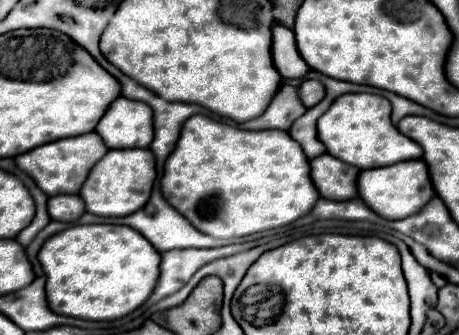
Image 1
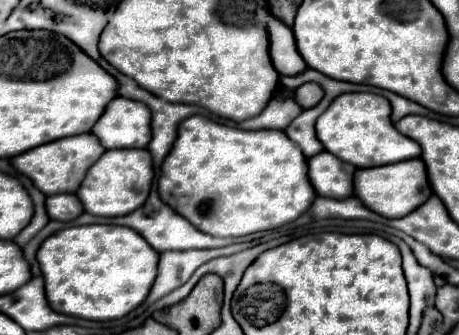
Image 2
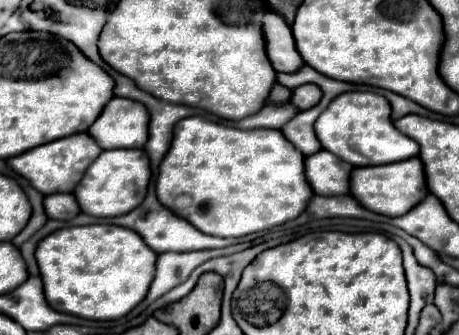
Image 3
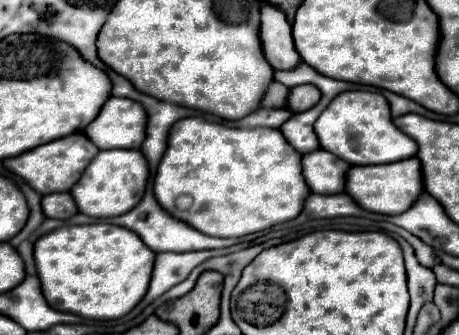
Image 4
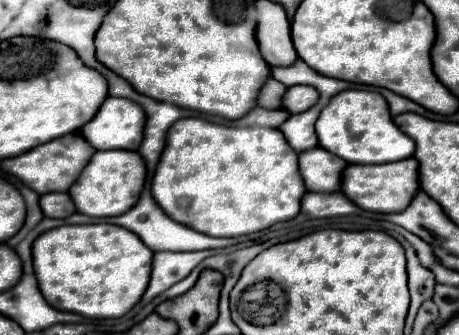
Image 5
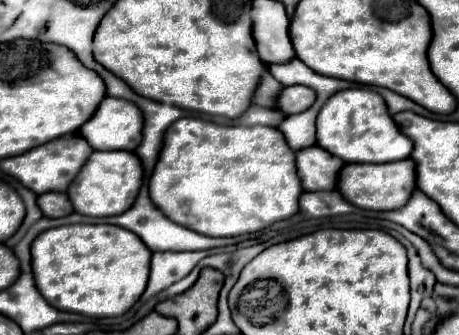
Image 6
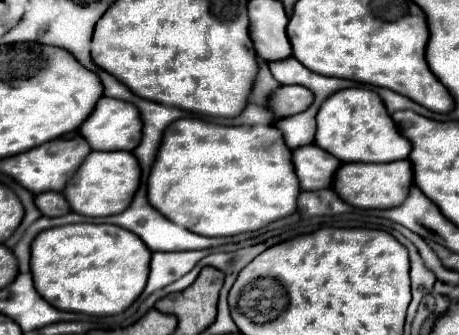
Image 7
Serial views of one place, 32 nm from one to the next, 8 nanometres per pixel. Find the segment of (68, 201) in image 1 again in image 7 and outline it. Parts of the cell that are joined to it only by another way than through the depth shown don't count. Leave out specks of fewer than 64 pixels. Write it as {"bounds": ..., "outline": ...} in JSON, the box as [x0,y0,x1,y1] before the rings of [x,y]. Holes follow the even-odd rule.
{"bounds":[36,192,70,218],"outline":[[[44,192],[44,194],[38,194],[36,196],[36,206],[42,212],[42,216],[50,216],[50,218],[64,216],[64,214],[70,212],[68,200],[60,192]]]}

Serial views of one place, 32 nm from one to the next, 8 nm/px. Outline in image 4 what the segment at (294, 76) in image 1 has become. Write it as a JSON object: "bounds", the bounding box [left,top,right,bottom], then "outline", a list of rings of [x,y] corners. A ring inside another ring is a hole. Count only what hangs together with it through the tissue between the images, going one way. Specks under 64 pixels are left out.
{"bounds":[260,4,300,70],"outline":[[[262,4],[262,26],[260,38],[264,42],[264,56],[274,70],[292,70],[300,64],[300,54],[296,52],[292,28],[286,22],[286,16],[278,12],[272,4]]]}

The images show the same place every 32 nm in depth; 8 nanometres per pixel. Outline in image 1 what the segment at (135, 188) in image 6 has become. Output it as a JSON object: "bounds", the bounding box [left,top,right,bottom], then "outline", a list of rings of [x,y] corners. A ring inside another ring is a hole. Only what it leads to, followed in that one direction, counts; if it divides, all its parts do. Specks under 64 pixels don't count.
{"bounds":[80,150,156,216],"outline":[[[110,150],[96,168],[92,168],[92,174],[88,174],[88,180],[84,182],[84,188],[80,190],[82,200],[86,202],[86,210],[98,216],[128,216],[150,200],[152,186],[156,180],[156,158],[152,150]]]}

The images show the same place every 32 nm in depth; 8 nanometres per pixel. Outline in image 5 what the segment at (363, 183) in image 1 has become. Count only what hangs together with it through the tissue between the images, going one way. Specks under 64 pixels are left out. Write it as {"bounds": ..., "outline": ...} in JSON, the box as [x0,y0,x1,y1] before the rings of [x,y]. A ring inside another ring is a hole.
{"bounds":[344,160,420,214],"outline":[[[398,160],[392,164],[350,164],[348,172],[344,172],[344,194],[360,208],[372,212],[394,214],[408,208],[414,196],[420,192],[418,182],[418,160]]]}

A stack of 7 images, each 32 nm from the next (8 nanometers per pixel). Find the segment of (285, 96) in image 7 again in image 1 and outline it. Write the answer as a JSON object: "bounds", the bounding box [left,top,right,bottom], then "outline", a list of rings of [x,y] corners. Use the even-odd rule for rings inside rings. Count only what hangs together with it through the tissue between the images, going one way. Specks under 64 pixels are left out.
{"bounds":[300,80,326,108],"outline":[[[304,80],[300,84],[300,98],[306,108],[316,106],[324,98],[324,94],[326,94],[326,88],[324,84],[320,84],[320,80]]]}

